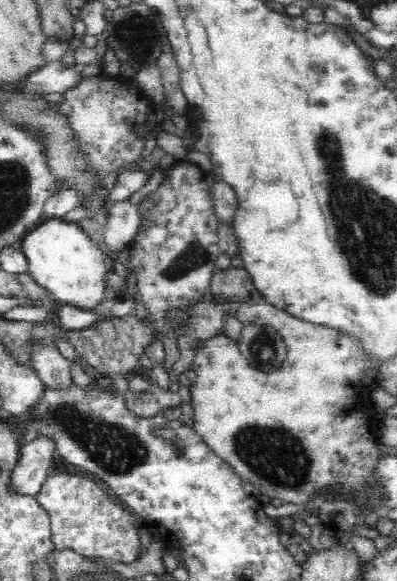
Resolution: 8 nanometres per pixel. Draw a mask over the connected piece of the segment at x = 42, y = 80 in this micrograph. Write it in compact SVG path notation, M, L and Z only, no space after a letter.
M53 60L29 75L24 87L25 92L65 94L79 87L85 79L83 66L75 63L72 67L67 67L62 60Z

